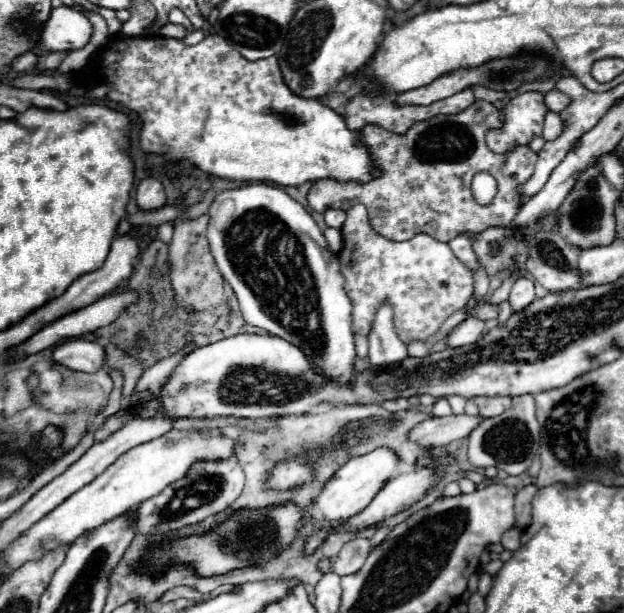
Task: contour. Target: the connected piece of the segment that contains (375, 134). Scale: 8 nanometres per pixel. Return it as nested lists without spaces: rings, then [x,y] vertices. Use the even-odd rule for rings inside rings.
[[[476,100],[464,112],[440,114],[414,124],[404,134],[394,134],[372,124],[364,126],[360,140],[364,140],[368,152],[372,152],[380,176],[368,184],[344,184],[332,178],[316,180],[310,188],[308,202],[316,212],[326,212],[328,208],[348,210],[352,204],[360,202],[368,208],[374,230],[388,240],[408,240],[414,234],[426,232],[440,242],[450,242],[460,234],[508,226],[520,210],[522,196],[516,192],[516,186],[532,176],[536,152],[528,146],[518,146],[516,152],[494,154],[486,146],[484,136],[490,128],[500,126],[500,110],[484,100]],[[478,172],[488,172],[498,182],[498,192],[488,206],[478,204],[470,188]]]

